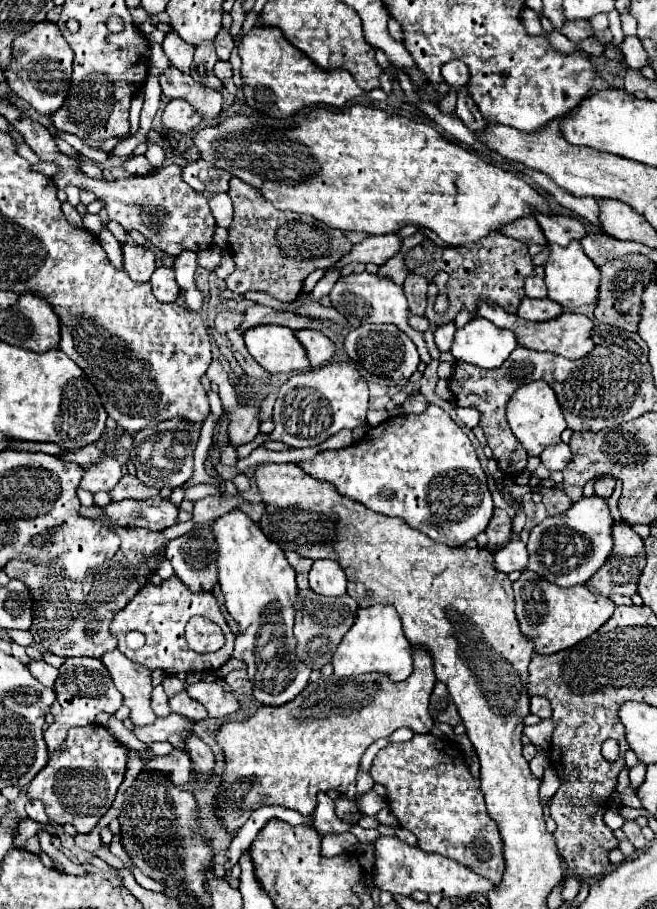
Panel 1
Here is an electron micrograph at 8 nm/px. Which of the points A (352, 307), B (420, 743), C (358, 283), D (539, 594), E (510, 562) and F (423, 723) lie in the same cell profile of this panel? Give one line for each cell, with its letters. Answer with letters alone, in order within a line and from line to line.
A C
B
D
E
F

